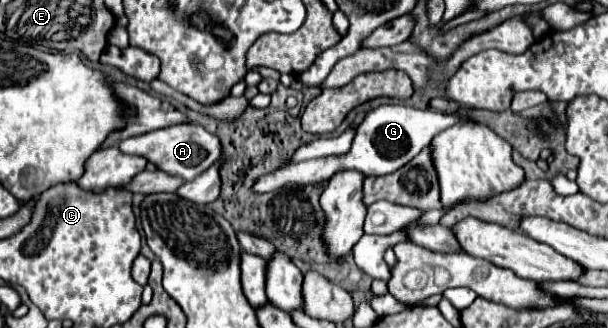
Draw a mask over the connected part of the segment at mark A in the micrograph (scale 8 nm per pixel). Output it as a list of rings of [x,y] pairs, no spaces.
[[[177,123],[177,125],[165,127],[165,129],[149,131],[145,135],[129,137],[129,139],[121,141],[119,149],[123,153],[127,153],[127,155],[145,157],[149,163],[153,163],[163,173],[181,177],[185,181],[191,181],[193,177],[207,171],[221,155],[217,137],[213,133],[209,133],[209,131],[205,131],[201,125],[193,125],[193,123]]]

